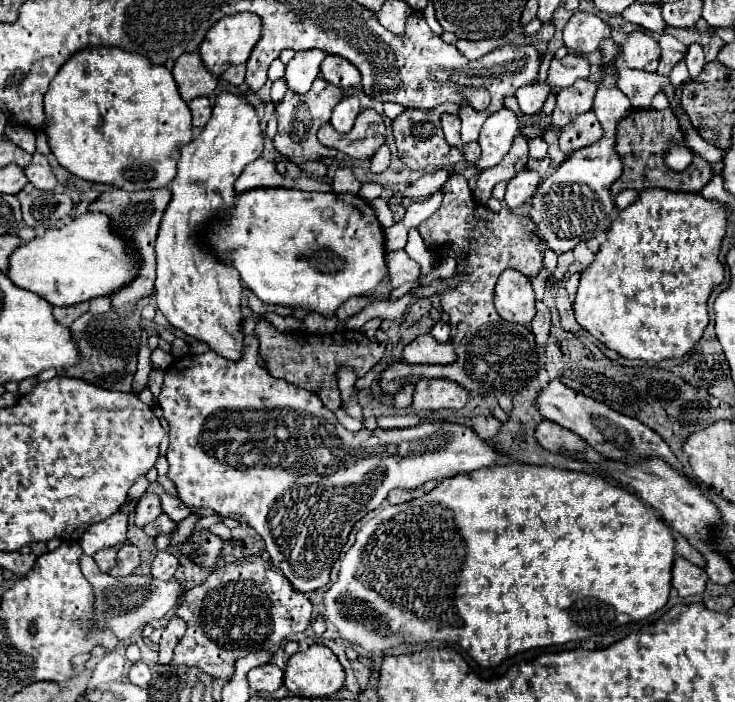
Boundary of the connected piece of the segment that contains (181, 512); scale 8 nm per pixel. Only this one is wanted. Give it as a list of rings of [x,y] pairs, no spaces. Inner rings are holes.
[[[162,494],[160,496],[160,506],[174,522],[180,522],[180,520],[184,520],[192,514],[190,508],[178,496],[172,496],[172,494]]]

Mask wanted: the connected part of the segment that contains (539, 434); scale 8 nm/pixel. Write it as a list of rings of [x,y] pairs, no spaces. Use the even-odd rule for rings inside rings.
[[[542,420],[536,426],[534,436],[542,448],[546,448],[550,452],[560,452],[560,448],[564,448],[570,456],[584,452],[588,446],[578,434],[574,434],[572,430],[566,430],[566,428],[558,426],[556,422],[550,422],[550,420]]]

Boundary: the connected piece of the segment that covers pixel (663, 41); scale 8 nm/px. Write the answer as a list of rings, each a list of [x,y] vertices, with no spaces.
[[[662,34],[658,38],[658,44],[662,48],[662,60],[660,60],[660,66],[658,66],[658,74],[668,76],[672,72],[672,68],[686,56],[688,46],[684,46],[680,40],[676,40],[670,34]]]

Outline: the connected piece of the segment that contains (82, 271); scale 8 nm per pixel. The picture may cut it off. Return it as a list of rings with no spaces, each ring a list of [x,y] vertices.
[[[86,212],[72,220],[70,224],[50,228],[42,238],[34,238],[32,242],[16,248],[14,254],[10,256],[8,278],[16,286],[38,294],[52,306],[74,306],[98,296],[110,296],[114,294],[114,290],[122,290],[122,286],[130,282],[130,278],[134,278],[134,270],[138,270],[138,258],[134,258],[134,254],[130,256],[130,244],[122,242],[122,238],[114,234],[114,228],[110,226],[106,214]]]

